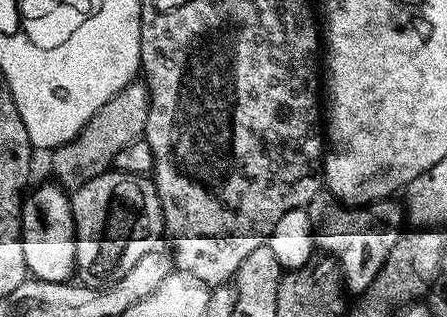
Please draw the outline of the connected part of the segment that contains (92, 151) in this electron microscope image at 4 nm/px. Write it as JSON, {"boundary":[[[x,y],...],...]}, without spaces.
{"boundary":[[[134,81],[125,86],[103,109],[99,109],[79,129],[79,133],[71,141],[67,141],[61,147],[52,152],[53,175],[58,184],[65,189],[76,189],[87,181],[99,177],[104,171],[113,167],[115,156],[131,145],[131,141],[142,138],[147,125],[147,113],[149,112],[149,88],[144,82]]]}

